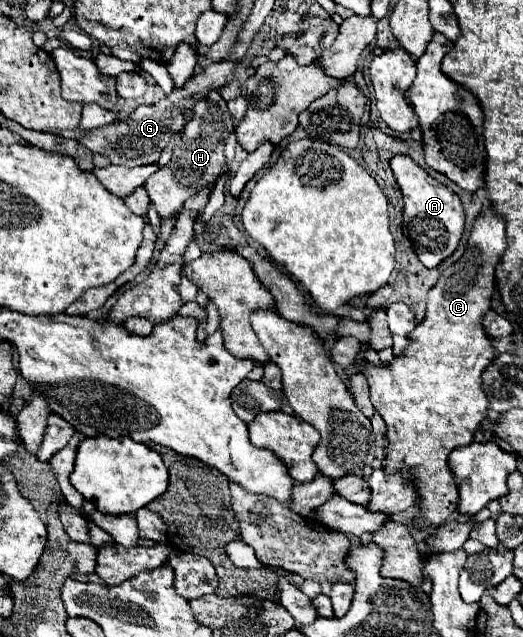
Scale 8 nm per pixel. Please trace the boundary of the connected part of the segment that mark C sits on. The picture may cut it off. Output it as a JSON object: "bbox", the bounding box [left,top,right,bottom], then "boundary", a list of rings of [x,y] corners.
{"bbox":[345,206,505,528],"boundary":[[[489,206],[475,220],[465,254],[453,266],[443,270],[437,284],[429,290],[427,314],[423,322],[419,322],[417,328],[411,332],[413,338],[405,354],[401,358],[393,358],[391,366],[377,368],[371,362],[357,360],[355,366],[345,370],[349,376],[355,372],[363,372],[367,376],[371,386],[371,398],[375,400],[373,406],[387,424],[389,452],[387,452],[385,472],[397,472],[409,468],[415,474],[417,492],[423,498],[423,514],[415,518],[415,526],[419,528],[441,526],[457,508],[459,488],[457,482],[453,482],[453,472],[449,468],[449,452],[457,446],[471,444],[475,430],[487,418],[489,398],[483,392],[481,374],[493,362],[495,350],[493,350],[493,338],[485,332],[483,318],[491,310],[491,296],[497,288],[495,266],[499,264],[503,252],[505,252],[505,220],[501,218],[501,214],[493,210],[493,206]]]}

